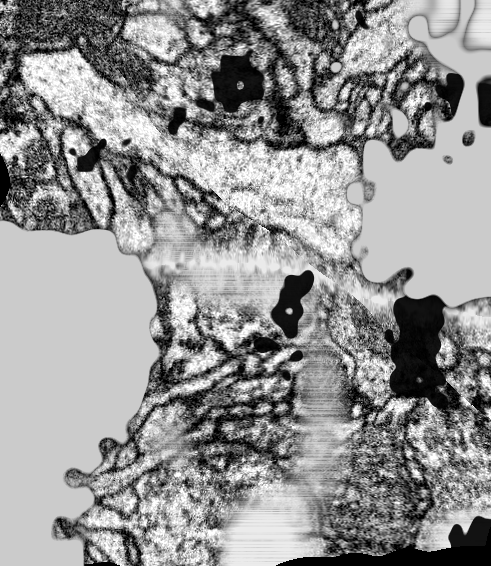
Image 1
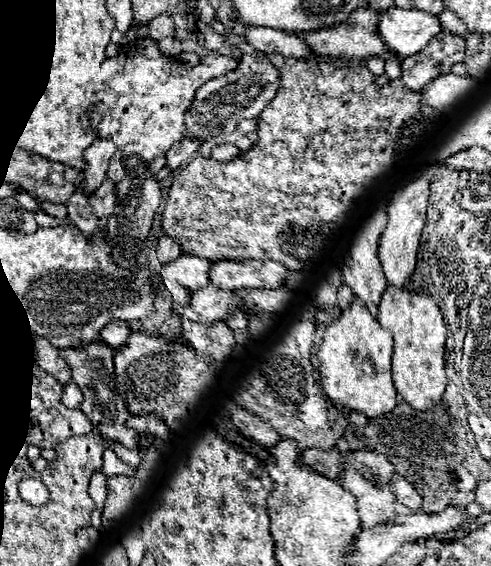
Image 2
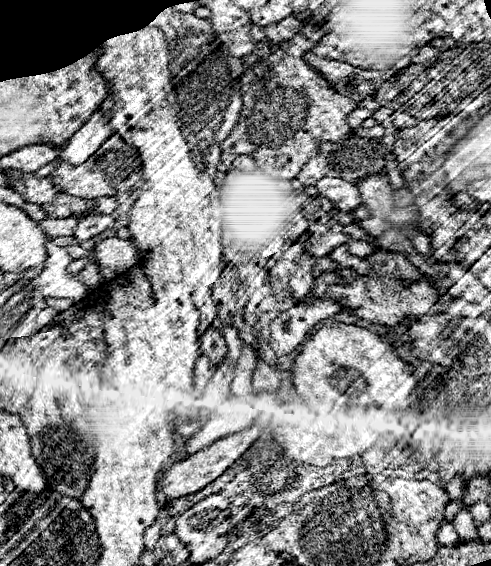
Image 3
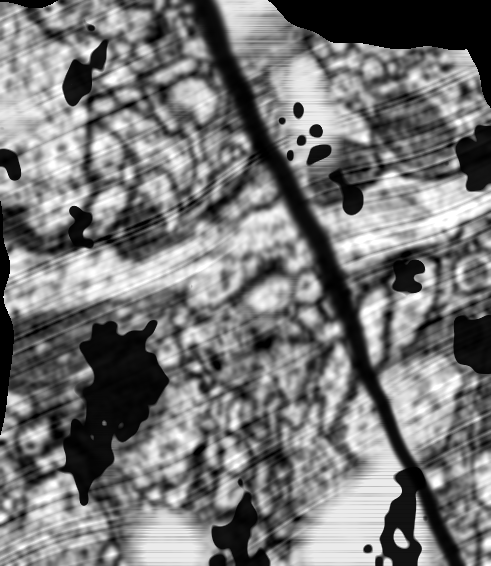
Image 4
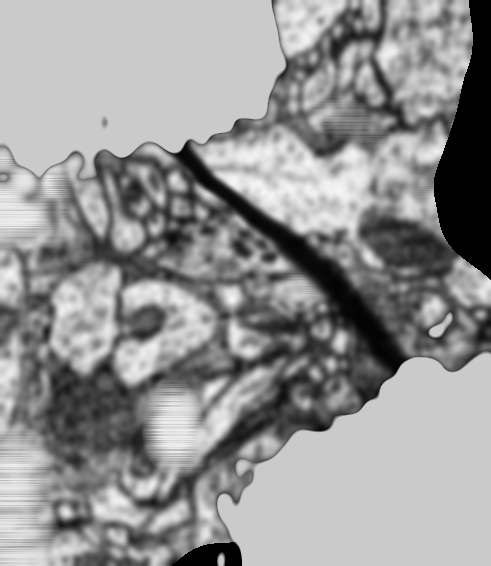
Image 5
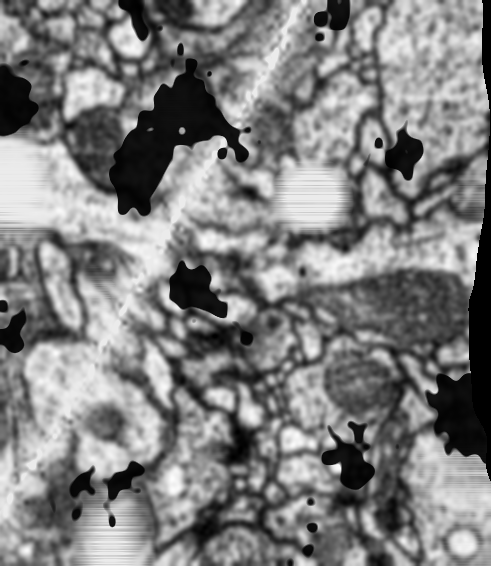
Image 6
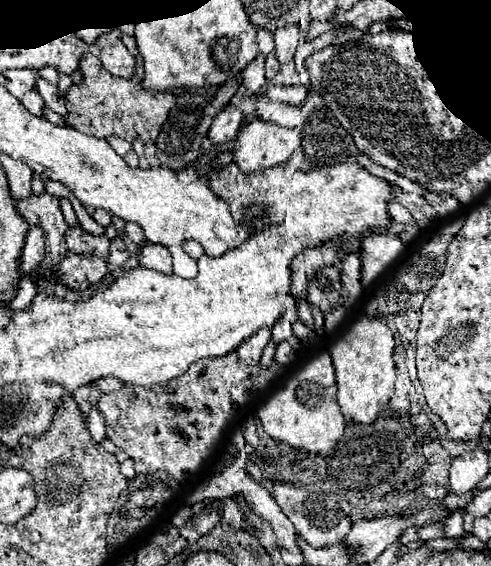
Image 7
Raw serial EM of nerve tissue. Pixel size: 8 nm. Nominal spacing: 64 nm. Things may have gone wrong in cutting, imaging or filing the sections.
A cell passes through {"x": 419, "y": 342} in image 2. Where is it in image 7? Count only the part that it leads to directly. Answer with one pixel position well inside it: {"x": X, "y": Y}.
{"x": 363, "y": 350}

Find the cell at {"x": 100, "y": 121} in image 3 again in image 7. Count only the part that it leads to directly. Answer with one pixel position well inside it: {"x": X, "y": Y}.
{"x": 34, "y": 250}

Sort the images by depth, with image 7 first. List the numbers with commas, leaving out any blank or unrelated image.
7, 5, 1, 3, 4, 6, 2

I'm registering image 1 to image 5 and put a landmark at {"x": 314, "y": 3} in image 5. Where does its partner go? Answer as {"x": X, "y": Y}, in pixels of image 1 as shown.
{"x": 393, "y": 32}

